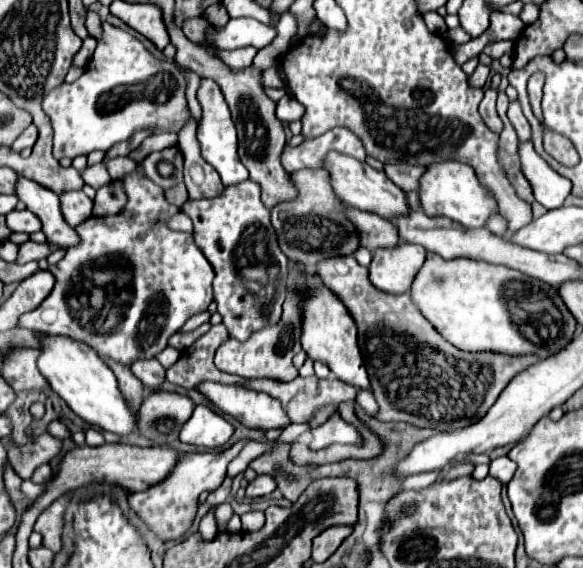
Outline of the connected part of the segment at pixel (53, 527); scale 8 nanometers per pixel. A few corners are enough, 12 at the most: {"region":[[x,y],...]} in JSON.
{"region":[[67,497],[53,501],[35,523],[43,545],[61,549]]}

